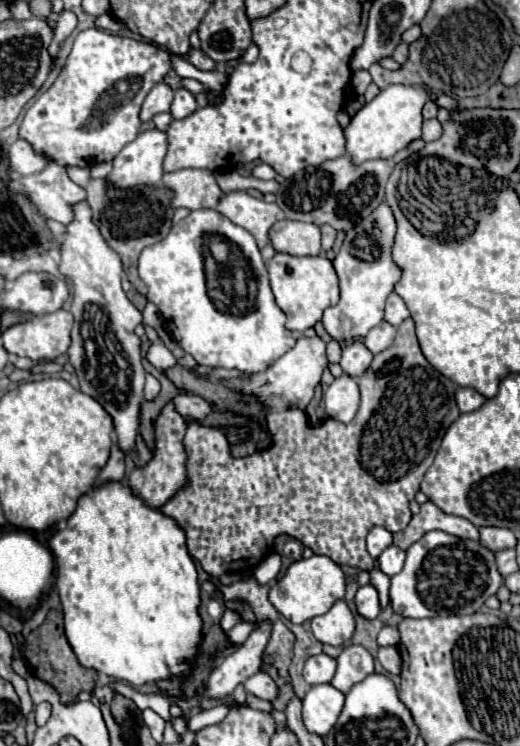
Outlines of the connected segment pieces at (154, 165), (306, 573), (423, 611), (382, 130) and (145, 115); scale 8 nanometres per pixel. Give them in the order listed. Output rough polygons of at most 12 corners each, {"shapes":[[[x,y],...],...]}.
{"shapes":[[[146,130],[126,144],[110,186],[158,186],[166,134]],[[326,556],[292,562],[268,600],[294,624],[344,598],[340,566]],[[430,532],[390,578],[404,618],[474,614],[502,582],[480,542]],[[388,86],[344,128],[352,164],[422,132],[424,88]],[[164,82],[142,104],[140,120],[168,112],[174,92]]]}

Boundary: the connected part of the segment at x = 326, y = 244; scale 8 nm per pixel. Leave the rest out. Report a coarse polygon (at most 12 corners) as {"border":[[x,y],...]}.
{"border":[[320,226],[322,252],[328,252],[336,240],[332,226]]}

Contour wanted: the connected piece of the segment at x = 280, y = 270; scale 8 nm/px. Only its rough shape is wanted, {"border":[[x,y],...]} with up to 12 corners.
{"border":[[274,254],[270,286],[286,328],[312,328],[338,302],[332,262]]}

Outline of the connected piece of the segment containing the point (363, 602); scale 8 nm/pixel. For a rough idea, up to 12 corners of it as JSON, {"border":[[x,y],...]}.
{"border":[[372,584],[358,588],[354,602],[368,620],[380,614],[378,592]]}

